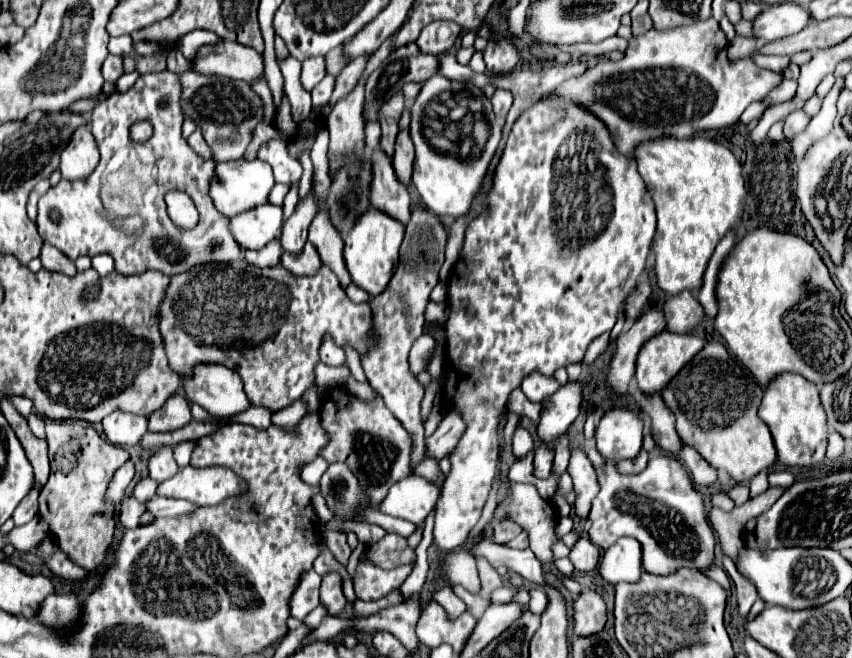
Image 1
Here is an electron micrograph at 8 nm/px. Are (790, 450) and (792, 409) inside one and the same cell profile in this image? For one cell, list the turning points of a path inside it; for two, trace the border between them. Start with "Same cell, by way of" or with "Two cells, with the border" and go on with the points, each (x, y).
Same cell, by way of (786, 446)

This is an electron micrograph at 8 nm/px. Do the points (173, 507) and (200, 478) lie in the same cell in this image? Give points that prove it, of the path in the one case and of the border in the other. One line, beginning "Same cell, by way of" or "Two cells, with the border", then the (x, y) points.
Two cells, with the border (157, 496), (164, 496), (167, 498), (174, 499), (185, 499), (199, 506)

